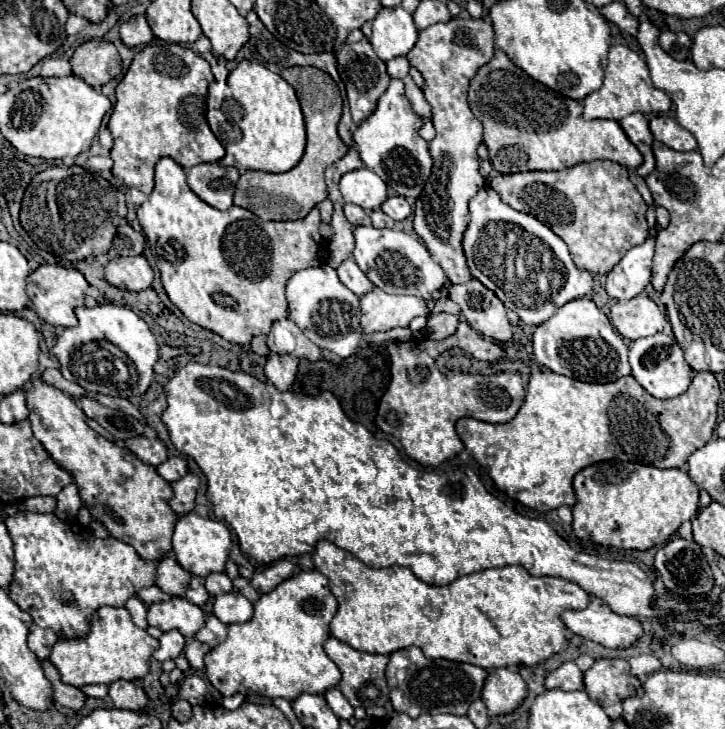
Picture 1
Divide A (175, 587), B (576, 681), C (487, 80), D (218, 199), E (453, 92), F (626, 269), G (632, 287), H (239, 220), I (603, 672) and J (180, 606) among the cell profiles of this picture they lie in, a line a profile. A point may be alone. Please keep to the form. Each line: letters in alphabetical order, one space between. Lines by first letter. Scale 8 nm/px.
A
B
C
D
E
F G
H
I
J

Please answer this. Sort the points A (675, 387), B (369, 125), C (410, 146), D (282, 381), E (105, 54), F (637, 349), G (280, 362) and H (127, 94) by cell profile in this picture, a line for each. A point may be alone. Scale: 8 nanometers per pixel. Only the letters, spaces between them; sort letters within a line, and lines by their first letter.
A F
B C
D G
E
H

